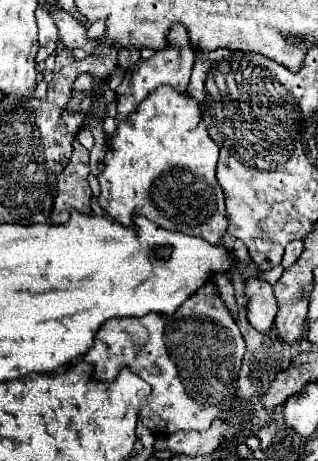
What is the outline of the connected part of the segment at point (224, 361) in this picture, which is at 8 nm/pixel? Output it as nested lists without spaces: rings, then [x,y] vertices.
[[[205,283],[173,315],[149,313],[145,317],[109,319],[105,327],[101,327],[101,331],[97,333],[95,345],[83,355],[83,359],[93,367],[93,375],[103,383],[111,383],[111,379],[117,379],[119,369],[123,367],[129,367],[143,381],[147,381],[153,391],[143,407],[143,417],[139,417],[139,421],[153,435],[169,435],[175,431],[191,431],[191,429],[205,431],[221,413],[229,411],[229,407],[235,401],[237,375],[243,353],[245,353],[245,341],[231,311],[221,299],[217,285]]]

